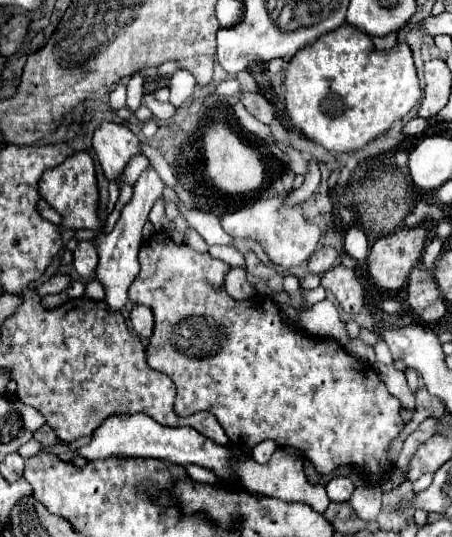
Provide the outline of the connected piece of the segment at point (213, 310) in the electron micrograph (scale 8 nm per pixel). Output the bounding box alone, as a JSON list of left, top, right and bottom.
[128,231,404,483]

